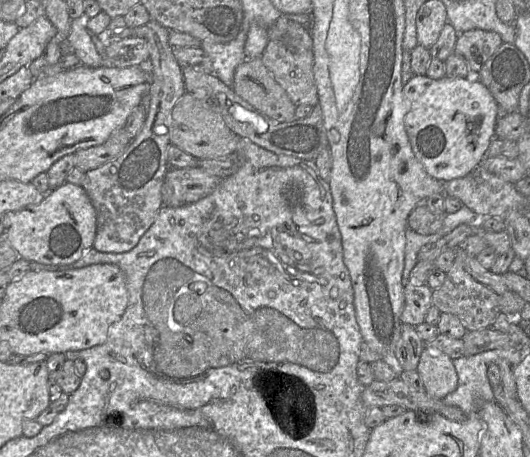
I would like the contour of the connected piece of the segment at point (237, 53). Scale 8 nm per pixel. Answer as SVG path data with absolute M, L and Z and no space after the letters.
M243 27L237 37L228 43L216 43L208 40L201 41L201 48L211 58L213 74L226 86L232 88L236 68L246 61L244 45L247 29Z

